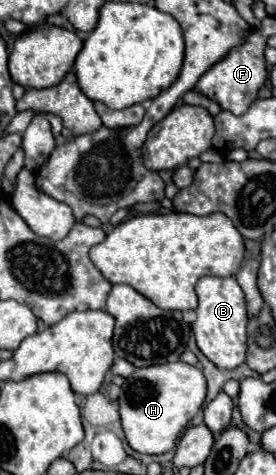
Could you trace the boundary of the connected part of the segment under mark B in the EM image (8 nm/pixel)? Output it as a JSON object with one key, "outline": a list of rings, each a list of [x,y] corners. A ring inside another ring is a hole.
{"outline":[[[205,276],[197,282],[195,294],[199,298],[197,320],[193,322],[193,334],[199,350],[221,370],[233,370],[245,362],[247,350],[247,306],[241,286],[233,276],[215,278]]]}

